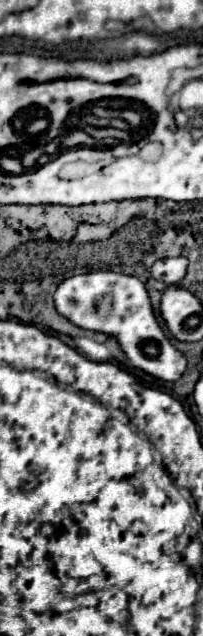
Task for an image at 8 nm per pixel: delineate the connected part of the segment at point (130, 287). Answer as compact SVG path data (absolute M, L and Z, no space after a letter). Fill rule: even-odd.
M89 272L61 282L53 298L59 314L75 326L113 336L135 368L145 370L159 380L177 380L185 372L187 360L177 348L171 346L157 324L147 288L139 278L117 272ZM71 298L75 298L77 304L71 304Z

